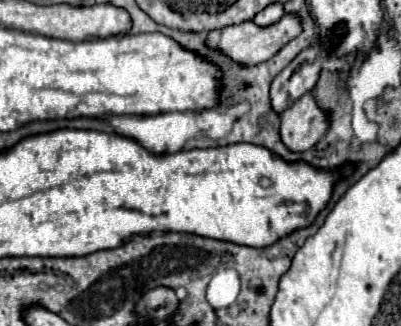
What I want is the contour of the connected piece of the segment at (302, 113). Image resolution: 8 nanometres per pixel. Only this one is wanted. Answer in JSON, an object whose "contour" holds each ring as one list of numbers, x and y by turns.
{"contour":[[311,94,301,96,291,108,281,114,281,142,291,152,311,150,327,132,327,118,317,108]]}

